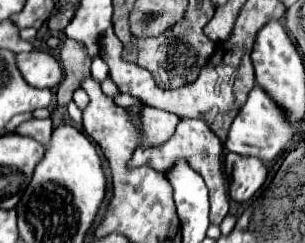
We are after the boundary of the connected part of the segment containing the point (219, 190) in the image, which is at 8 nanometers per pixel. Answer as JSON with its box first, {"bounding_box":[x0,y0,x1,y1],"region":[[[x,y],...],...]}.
{"bounding_box":[128,119,228,223],"region":[[[180,119],[174,137],[168,143],[164,143],[160,147],[140,147],[140,149],[136,149],[132,159],[128,161],[128,167],[134,169],[134,167],[146,165],[146,167],[152,167],[152,169],[166,175],[166,167],[170,167],[170,163],[174,163],[174,159],[186,161],[196,173],[200,173],[204,177],[206,187],[210,191],[208,193],[208,197],[210,197],[210,221],[220,223],[228,213],[228,195],[226,195],[220,155],[222,155],[220,139],[210,131],[210,127],[204,121],[200,121],[200,119]]]}

